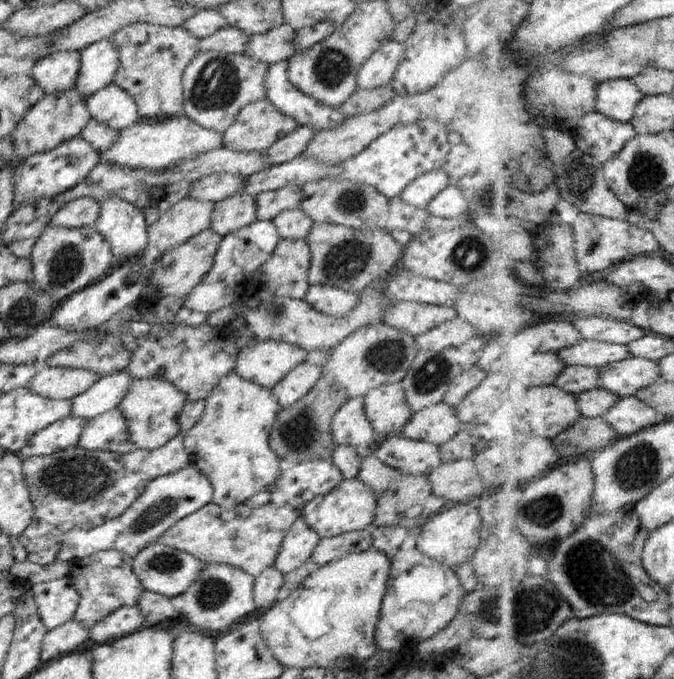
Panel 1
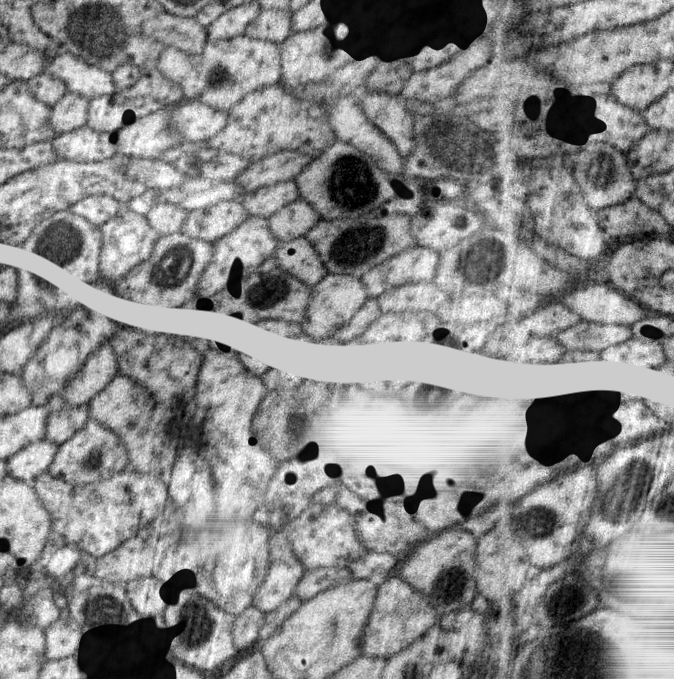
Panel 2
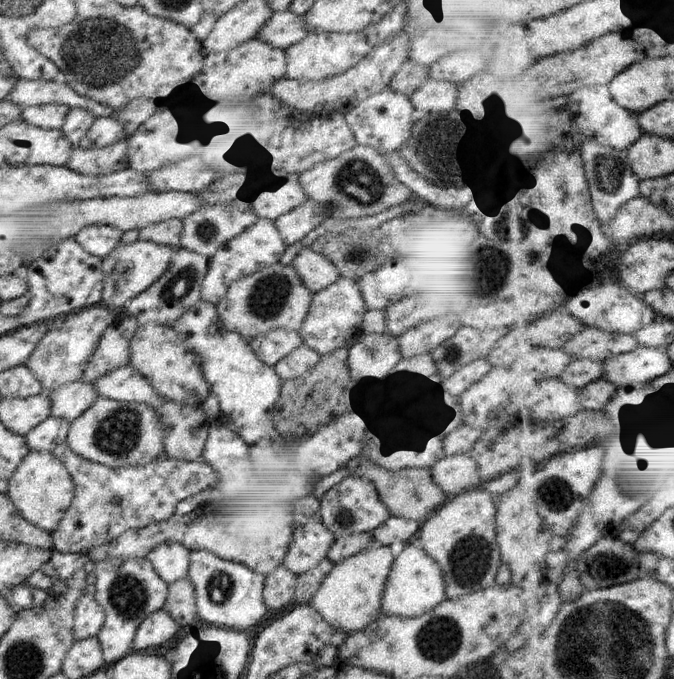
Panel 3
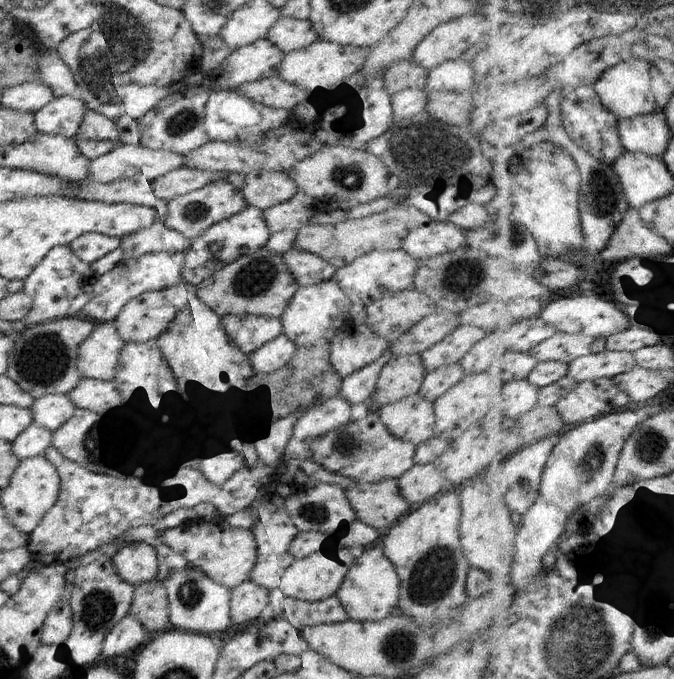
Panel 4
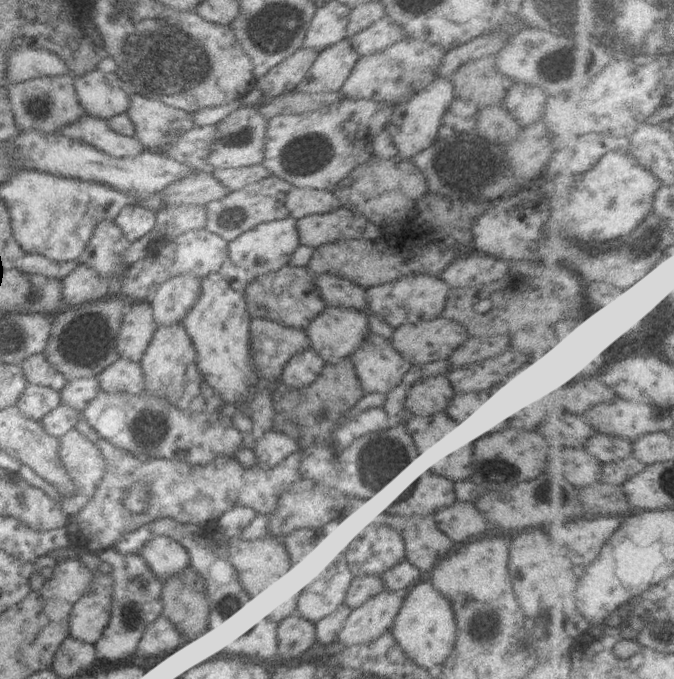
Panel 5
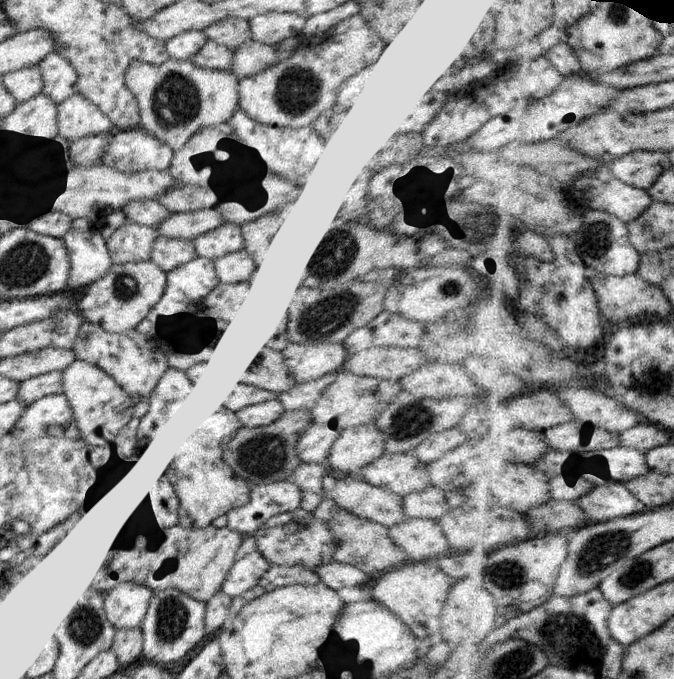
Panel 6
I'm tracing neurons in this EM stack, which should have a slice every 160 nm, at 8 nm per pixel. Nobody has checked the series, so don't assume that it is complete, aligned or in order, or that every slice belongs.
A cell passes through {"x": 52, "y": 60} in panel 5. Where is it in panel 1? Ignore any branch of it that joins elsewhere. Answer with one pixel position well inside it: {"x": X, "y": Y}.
{"x": 98, "y": 63}

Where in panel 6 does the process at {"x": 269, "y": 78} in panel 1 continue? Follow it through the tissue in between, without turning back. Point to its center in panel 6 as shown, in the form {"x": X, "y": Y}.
{"x": 299, "y": 156}

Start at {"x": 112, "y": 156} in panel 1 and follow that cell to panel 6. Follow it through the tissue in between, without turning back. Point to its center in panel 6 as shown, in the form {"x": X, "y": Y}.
{"x": 136, "y": 149}

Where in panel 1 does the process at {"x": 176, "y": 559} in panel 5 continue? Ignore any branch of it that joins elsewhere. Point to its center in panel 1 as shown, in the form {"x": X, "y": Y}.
{"x": 164, "y": 570}

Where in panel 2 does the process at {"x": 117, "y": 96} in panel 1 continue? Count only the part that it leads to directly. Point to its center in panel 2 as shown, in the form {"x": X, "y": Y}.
{"x": 106, "y": 115}

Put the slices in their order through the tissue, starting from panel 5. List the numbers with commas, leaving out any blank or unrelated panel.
5, 4, 3, 2, 6, 1

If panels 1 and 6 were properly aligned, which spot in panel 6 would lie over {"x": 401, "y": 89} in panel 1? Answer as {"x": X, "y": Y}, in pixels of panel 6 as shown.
{"x": 416, "y": 138}

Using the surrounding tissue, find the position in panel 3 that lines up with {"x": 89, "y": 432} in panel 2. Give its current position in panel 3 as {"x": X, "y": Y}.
{"x": 108, "y": 409}

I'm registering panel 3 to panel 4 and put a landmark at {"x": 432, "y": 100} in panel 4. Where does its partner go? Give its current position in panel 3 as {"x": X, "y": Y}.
{"x": 444, "y": 97}

